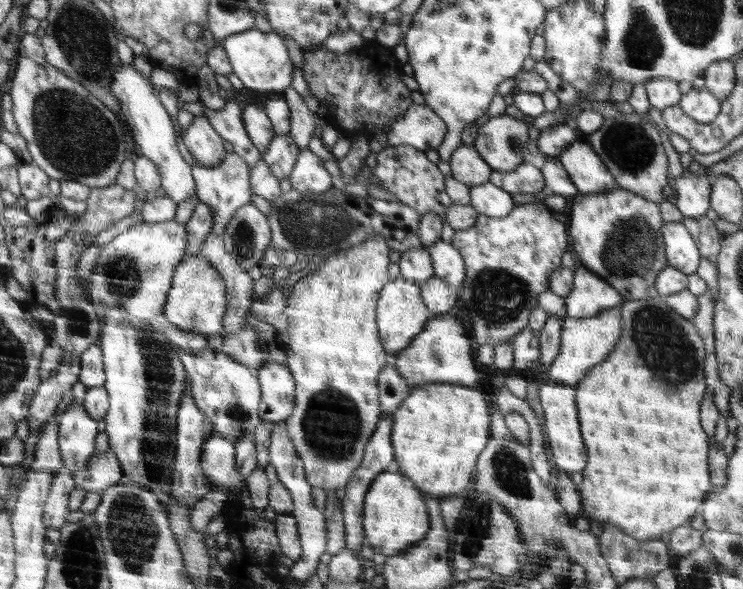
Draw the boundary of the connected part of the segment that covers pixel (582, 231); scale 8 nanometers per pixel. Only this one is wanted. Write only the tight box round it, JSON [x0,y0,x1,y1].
[565,186,666,302]

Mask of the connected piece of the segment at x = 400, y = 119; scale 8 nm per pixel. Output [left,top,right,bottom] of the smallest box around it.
[385,104,447,152]

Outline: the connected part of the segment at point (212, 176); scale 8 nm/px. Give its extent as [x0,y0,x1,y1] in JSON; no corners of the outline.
[192,152,251,238]

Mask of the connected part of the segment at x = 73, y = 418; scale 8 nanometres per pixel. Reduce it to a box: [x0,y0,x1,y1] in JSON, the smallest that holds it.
[60,402,100,474]

